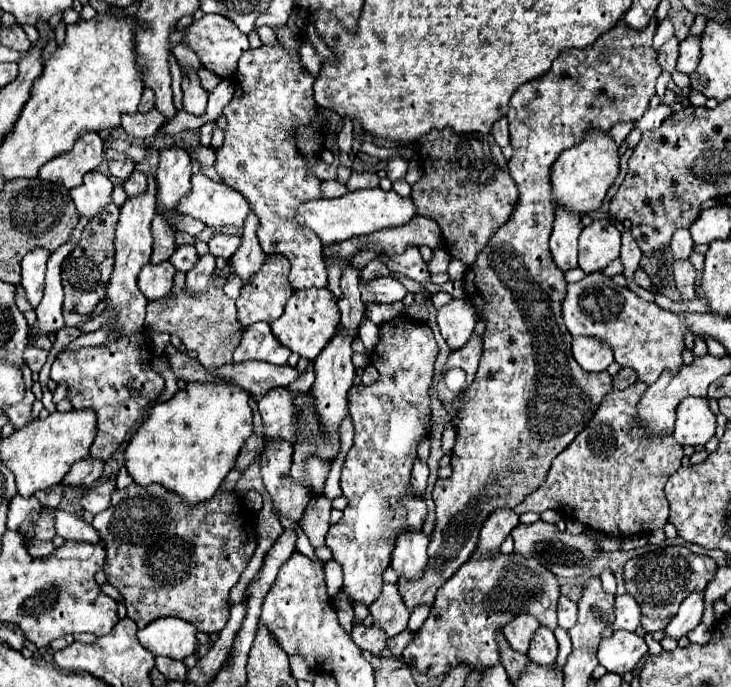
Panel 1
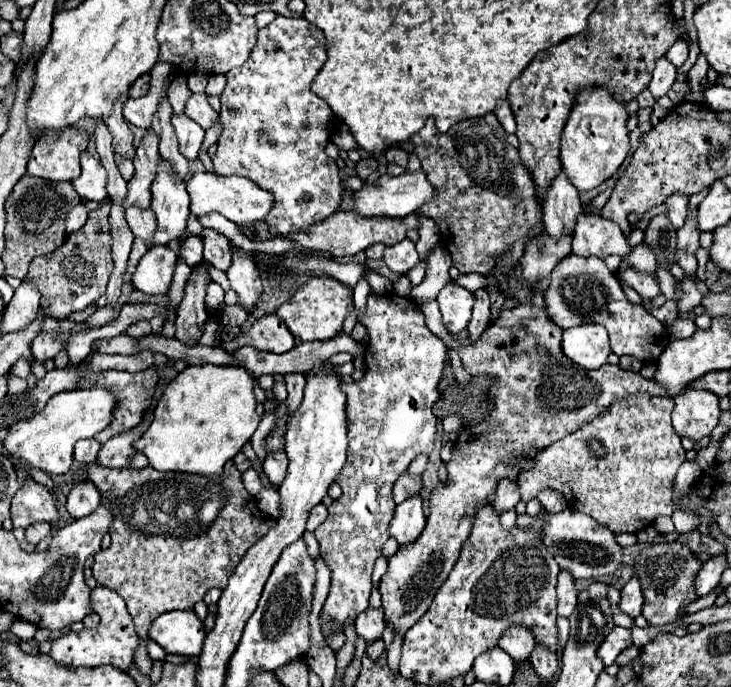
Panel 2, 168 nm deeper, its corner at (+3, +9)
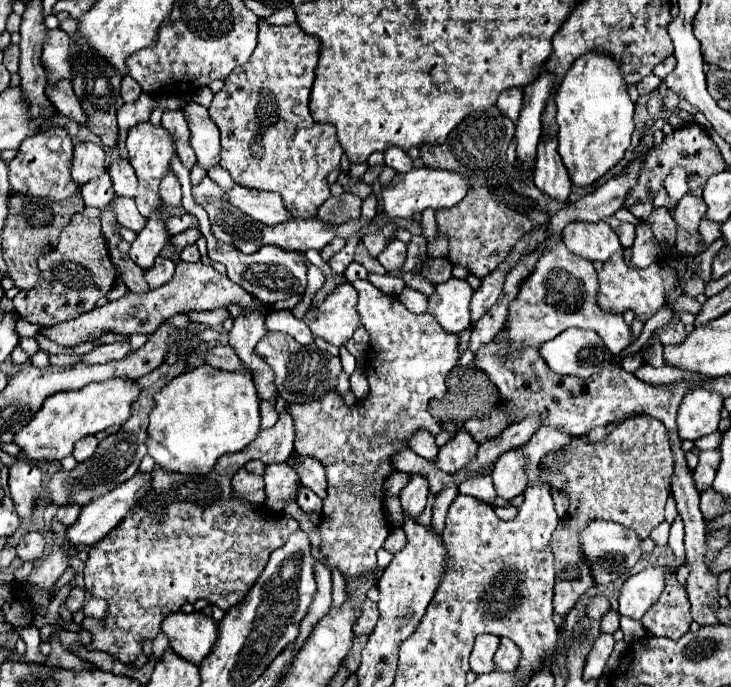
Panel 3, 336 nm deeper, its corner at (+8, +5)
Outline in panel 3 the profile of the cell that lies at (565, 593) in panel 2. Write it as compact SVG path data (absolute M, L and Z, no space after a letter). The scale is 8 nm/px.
M641 414L625 420L605 438L605 442L589 444L581 438L575 438L565 446L567 452L569 448L573 454L561 472L569 478L565 492L571 498L571 506L551 536L551 552L555 556L553 608L561 616L567 616L579 596L585 594L579 532L591 520L605 518L623 522L623 518L629 518L629 528L633 528L641 538L647 538L651 530L663 522L663 508L671 492L673 476L673 456L667 430L663 422L651 416Z

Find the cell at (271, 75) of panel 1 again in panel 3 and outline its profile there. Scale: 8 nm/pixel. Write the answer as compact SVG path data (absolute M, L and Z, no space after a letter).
M259 20L257 48L247 60L247 64L235 68L231 76L225 78L225 86L215 94L209 114L221 132L221 166L231 174L231 178L253 190L273 190L285 200L285 206L295 218L315 218L317 208L329 198L329 186L325 176L339 166L343 148L337 140L333 124L317 124L309 114L309 94L315 80L315 68L319 60L319 40L305 34L297 24L273 26Z

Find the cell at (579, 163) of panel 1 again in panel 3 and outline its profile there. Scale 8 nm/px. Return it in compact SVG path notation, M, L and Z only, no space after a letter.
M599 50L579 56L555 90L555 106L559 124L559 154L569 170L571 182L575 186L591 186L623 158L635 130L635 106L627 94L627 84L613 56Z

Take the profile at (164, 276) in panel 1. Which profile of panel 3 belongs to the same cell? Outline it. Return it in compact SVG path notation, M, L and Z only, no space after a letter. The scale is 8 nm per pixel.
M157 258L155 266L151 270L145 272L145 280L151 288L159 288L163 284L167 284L175 274L175 262L169 258Z

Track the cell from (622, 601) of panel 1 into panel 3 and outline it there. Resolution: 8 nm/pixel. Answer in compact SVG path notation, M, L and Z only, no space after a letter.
M659 566L645 568L643 572L627 578L619 594L619 614L641 620L643 614L655 604L655 600L659 600L667 574L667 566Z

